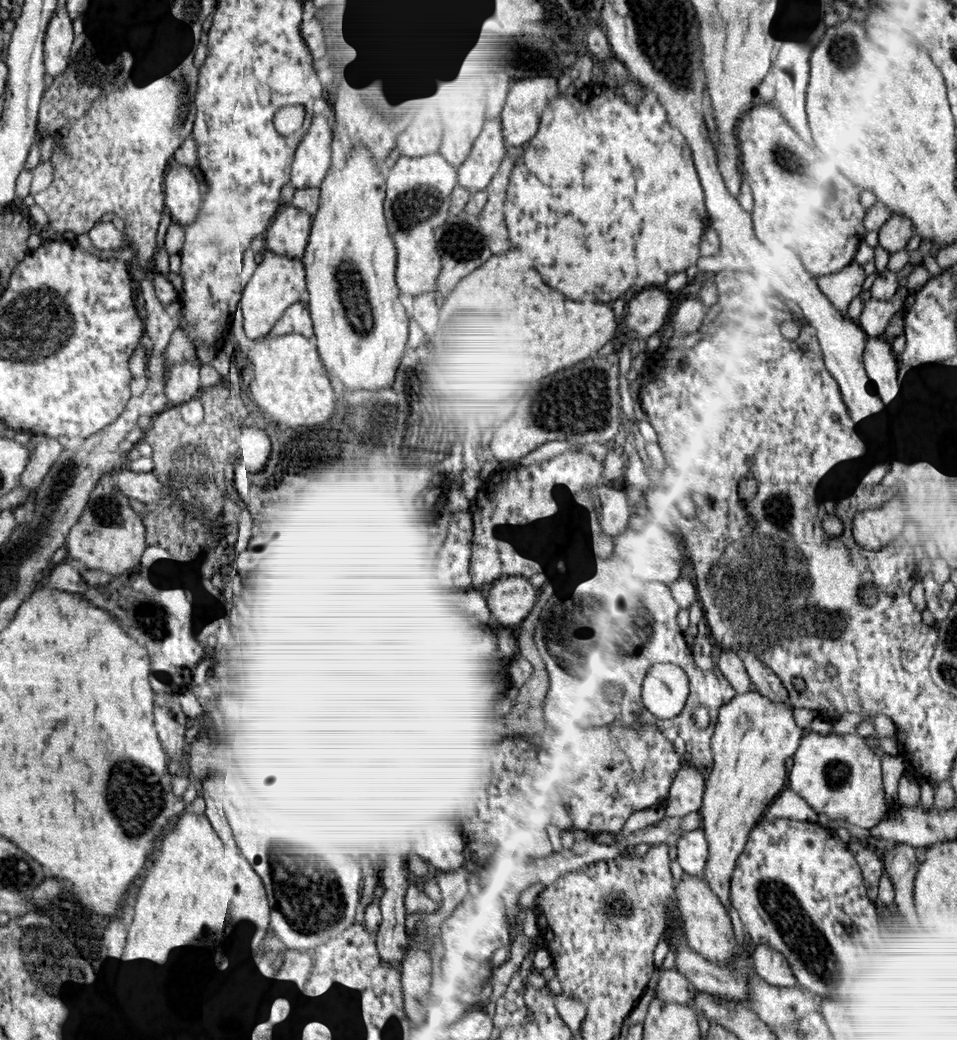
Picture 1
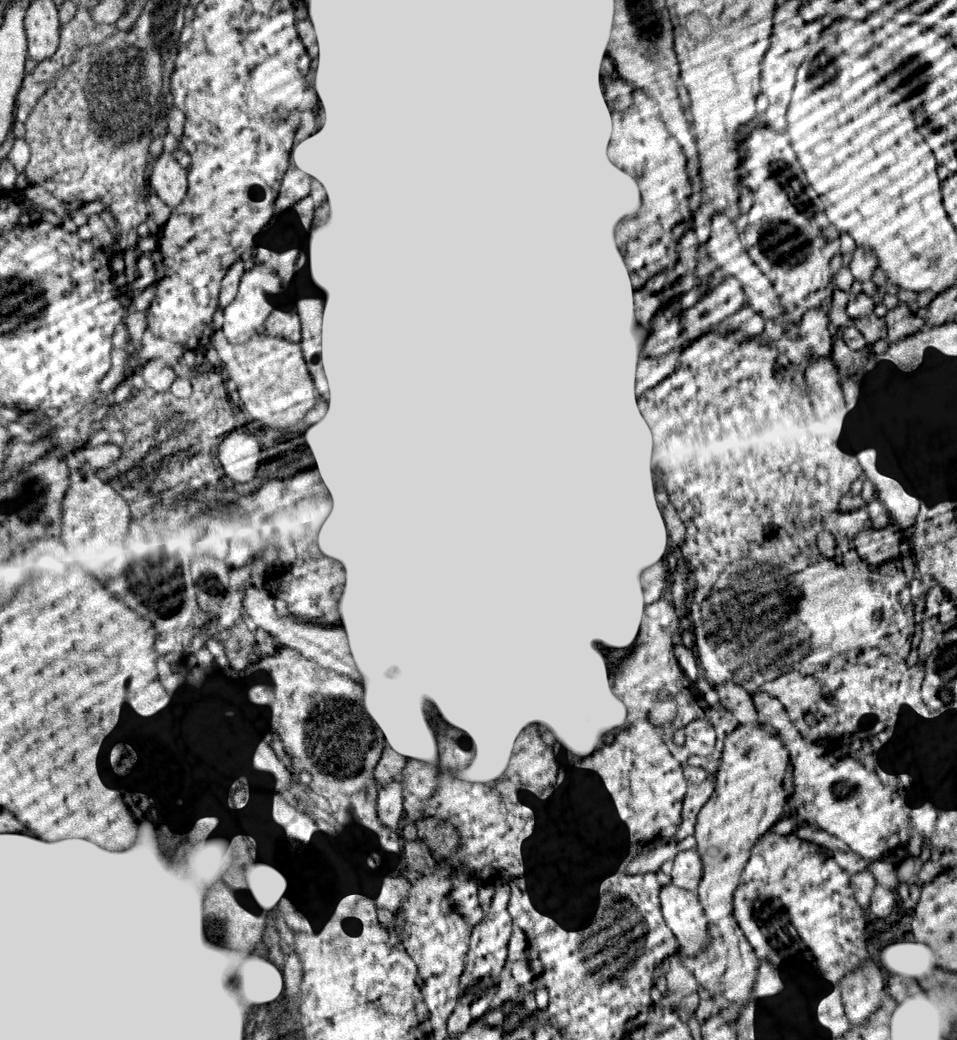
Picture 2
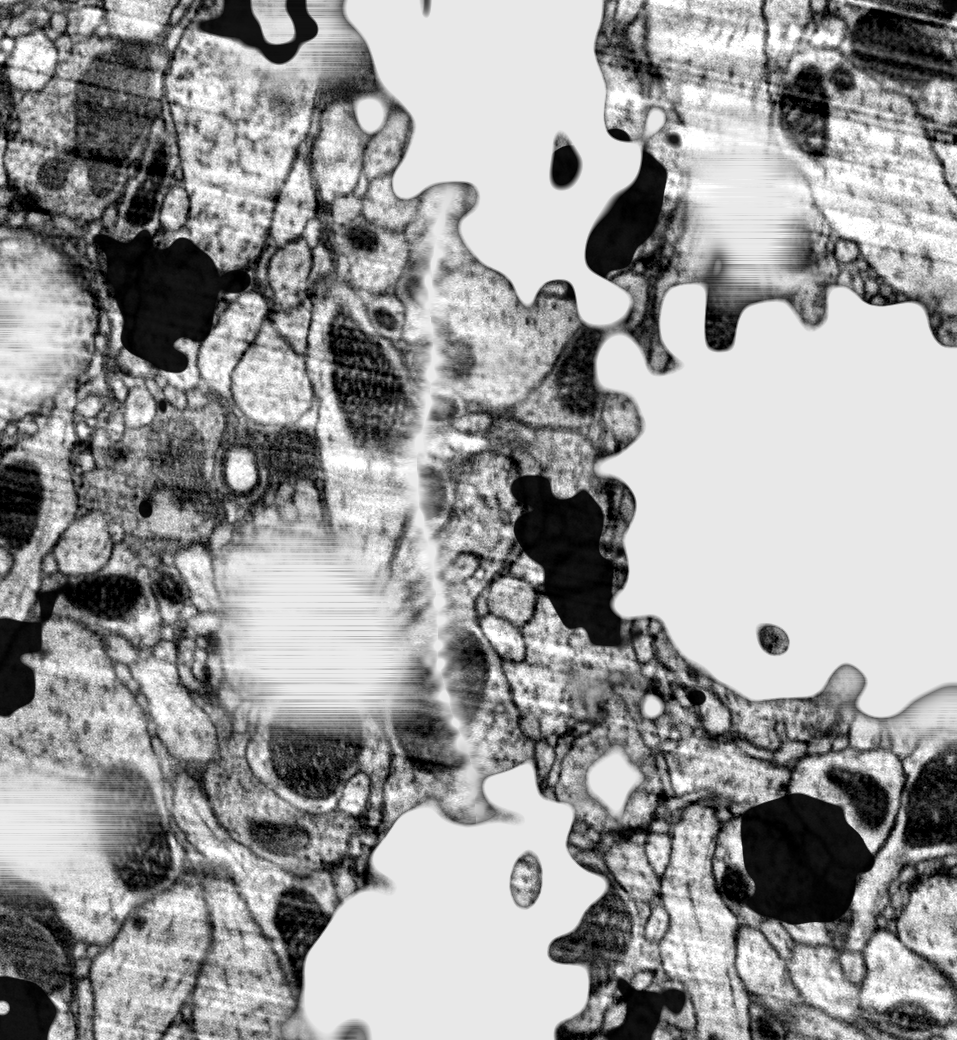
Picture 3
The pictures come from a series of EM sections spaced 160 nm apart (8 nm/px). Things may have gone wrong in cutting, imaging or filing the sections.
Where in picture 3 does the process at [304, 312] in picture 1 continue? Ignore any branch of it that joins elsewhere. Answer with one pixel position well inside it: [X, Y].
[294, 324]

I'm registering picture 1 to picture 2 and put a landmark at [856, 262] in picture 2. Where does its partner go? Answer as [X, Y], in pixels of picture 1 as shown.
[874, 233]

